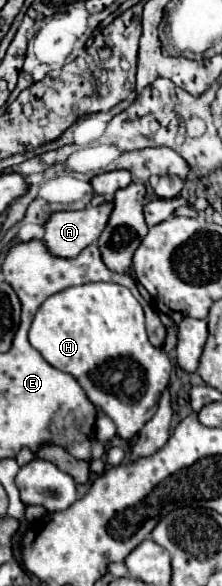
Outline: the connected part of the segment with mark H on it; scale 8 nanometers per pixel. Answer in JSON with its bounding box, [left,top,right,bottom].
[29,283,173,441]

